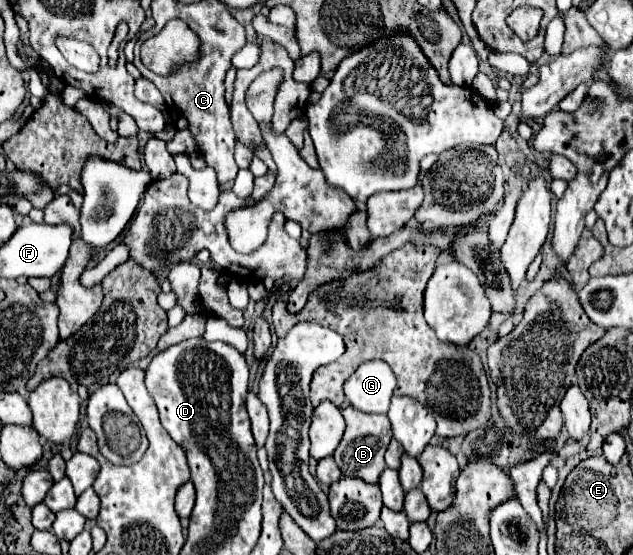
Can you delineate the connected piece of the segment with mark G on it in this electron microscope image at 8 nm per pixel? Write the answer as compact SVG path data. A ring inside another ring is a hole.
M366 361L344 383L344 393L364 413L386 413L394 387L396 377L384 361Z

